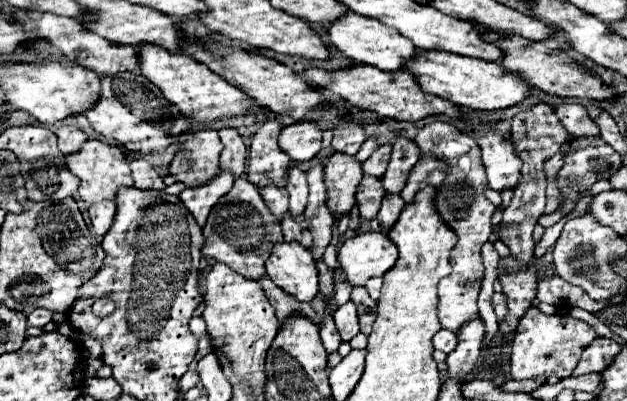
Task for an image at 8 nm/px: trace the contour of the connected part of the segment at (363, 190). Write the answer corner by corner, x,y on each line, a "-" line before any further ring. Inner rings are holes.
362,177
362,183
358,185
358,193
356,193
356,201
360,207
360,217
370,221
376,217
378,209
380,209
380,201
386,195
384,187
382,187
382,179
380,177

